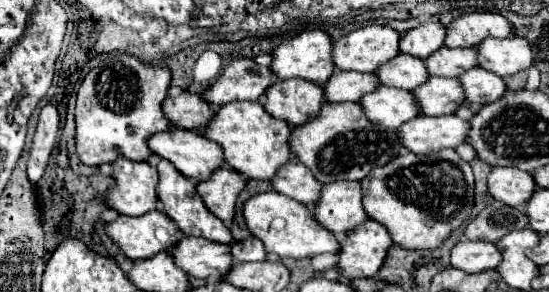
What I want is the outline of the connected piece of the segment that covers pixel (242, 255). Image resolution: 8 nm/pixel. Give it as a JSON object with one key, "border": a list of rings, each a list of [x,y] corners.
{"border":[[[256,237],[236,241],[236,243],[232,245],[232,255],[234,255],[234,261],[238,261],[238,263],[264,261],[264,259],[266,259],[266,251],[264,251],[264,247],[262,247],[262,241],[256,239]]]}

